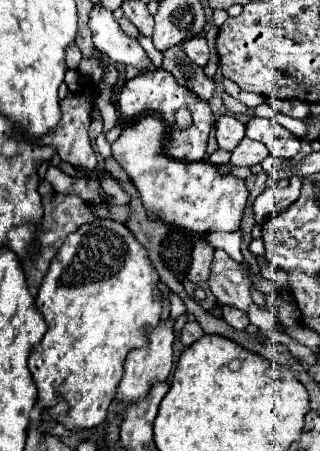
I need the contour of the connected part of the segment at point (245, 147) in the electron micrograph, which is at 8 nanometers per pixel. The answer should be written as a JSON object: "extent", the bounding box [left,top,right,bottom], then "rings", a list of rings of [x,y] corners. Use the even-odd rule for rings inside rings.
{"extent":[230,138,268,166],"rings":[[[244,138],[234,150],[230,164],[232,166],[254,166],[260,164],[268,156],[268,148],[262,142],[254,142],[250,138]]]}

